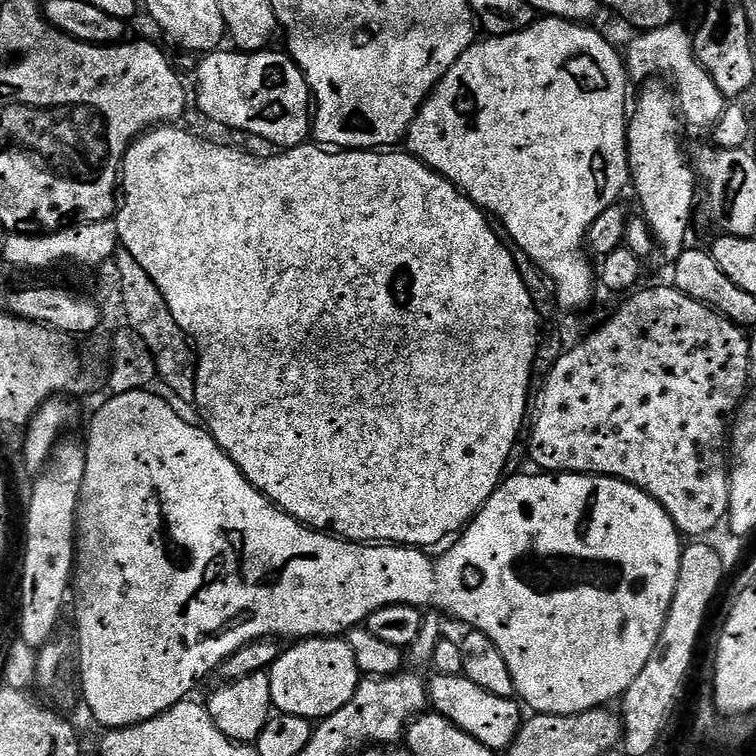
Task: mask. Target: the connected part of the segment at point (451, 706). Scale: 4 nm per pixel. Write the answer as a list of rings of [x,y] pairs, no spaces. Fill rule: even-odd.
[[[436,674],[433,677],[428,680],[428,694],[431,707],[439,715],[447,717],[462,731],[478,738],[478,742],[492,749],[493,753],[500,754],[511,748],[512,739],[520,732],[522,723],[521,705],[513,697],[490,694],[482,690],[482,686],[474,686],[474,682],[470,682],[470,678],[463,674],[459,676]]]

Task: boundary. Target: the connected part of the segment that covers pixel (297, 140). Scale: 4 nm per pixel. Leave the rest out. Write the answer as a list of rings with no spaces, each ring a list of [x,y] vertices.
[[[217,50],[209,52],[203,57],[200,69],[196,72],[196,92],[194,88],[194,104],[201,108],[212,120],[225,124],[228,128],[241,128],[252,136],[261,136],[272,144],[277,144],[277,149],[287,150],[297,148],[305,143],[310,136],[310,116],[304,111],[311,109],[314,104],[310,95],[308,82],[300,65],[292,59],[287,51],[272,52],[242,52],[231,50],[224,52]]]

